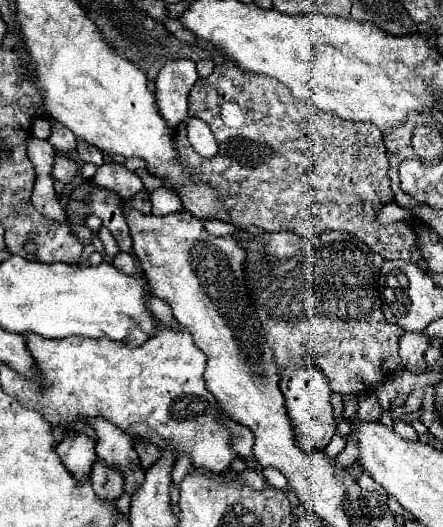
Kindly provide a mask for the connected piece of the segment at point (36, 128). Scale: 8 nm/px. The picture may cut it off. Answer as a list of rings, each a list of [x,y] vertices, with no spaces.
[[[36,118],[32,122],[32,132],[34,132],[34,136],[46,140],[50,136],[50,124],[48,124],[48,120],[46,118]]]

